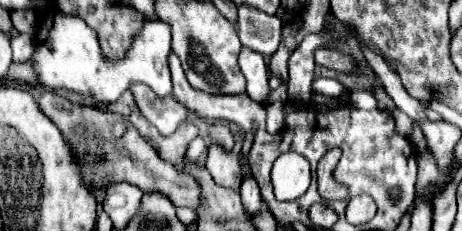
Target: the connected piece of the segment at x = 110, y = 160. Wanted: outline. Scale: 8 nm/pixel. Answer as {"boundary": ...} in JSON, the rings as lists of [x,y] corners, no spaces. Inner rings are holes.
{"boundary":[[[42,93],[40,97],[40,109],[54,121],[54,125],[64,133],[64,137],[70,141],[74,155],[78,161],[82,161],[84,167],[84,175],[90,183],[98,185],[98,187],[106,187],[108,181],[110,183],[118,183],[118,181],[130,181],[132,185],[138,185],[142,191],[150,193],[150,191],[160,191],[166,197],[170,197],[170,201],[176,207],[190,207],[192,211],[198,211],[202,205],[202,189],[200,183],[186,171],[176,169],[172,163],[160,159],[156,155],[156,151],[140,137],[140,133],[136,131],[134,125],[128,123],[128,119],[124,119],[122,115],[116,113],[102,113],[94,107],[86,107],[80,103],[74,103],[70,99],[64,99],[56,93]],[[116,121],[126,123],[128,131],[122,139],[116,139],[112,135],[112,125]]]}

